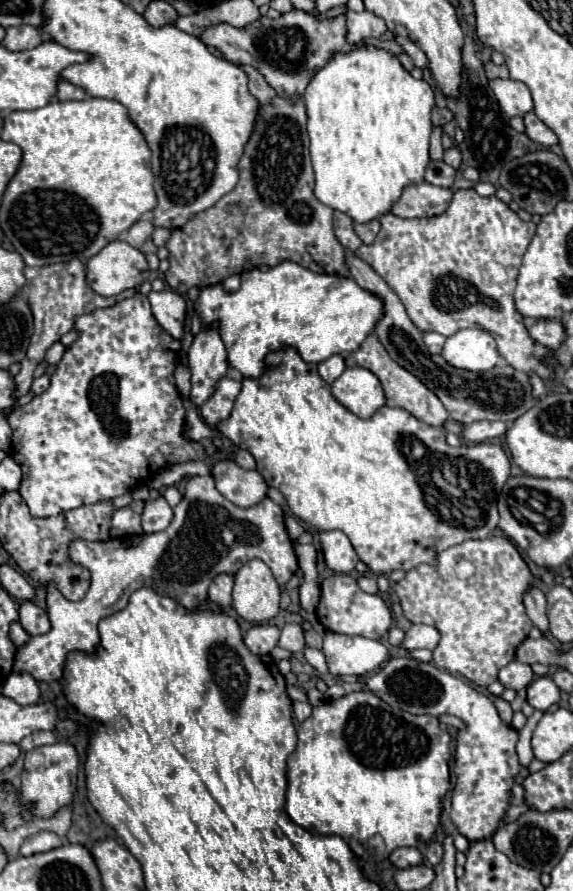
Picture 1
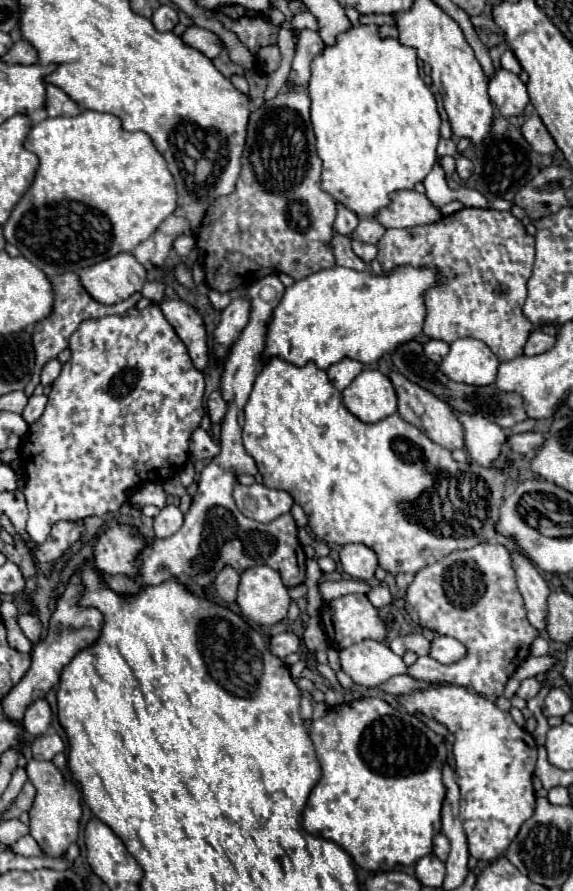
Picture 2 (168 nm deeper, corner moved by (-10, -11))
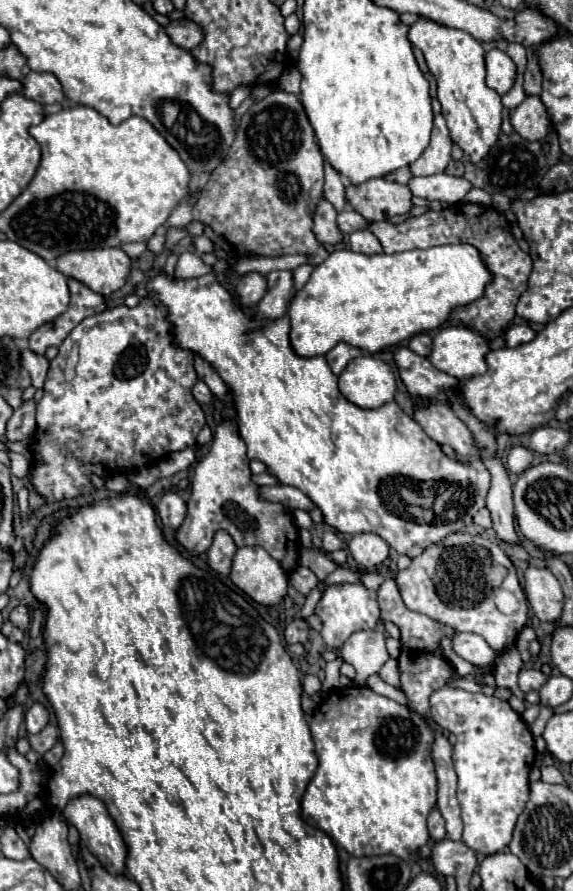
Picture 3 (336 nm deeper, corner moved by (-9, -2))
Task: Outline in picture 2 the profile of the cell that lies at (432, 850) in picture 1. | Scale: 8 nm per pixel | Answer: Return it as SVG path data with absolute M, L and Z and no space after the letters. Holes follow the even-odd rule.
M442 832L436 834L436 836L434 836L434 854L440 856L440 860L446 860L446 858L448 858L448 848L450 848L448 838L446 838Z

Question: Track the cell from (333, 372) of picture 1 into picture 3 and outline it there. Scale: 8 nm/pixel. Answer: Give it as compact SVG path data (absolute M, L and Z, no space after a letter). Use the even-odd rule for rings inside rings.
M339 343L339 345L335 345L325 357L327 357L327 361L329 361L331 371L333 371L335 375L339 375L339 373L347 367L347 363L349 363L351 359L359 357L361 353L363 353L363 351L357 349L357 347L351 347L351 345L347 345L347 343Z

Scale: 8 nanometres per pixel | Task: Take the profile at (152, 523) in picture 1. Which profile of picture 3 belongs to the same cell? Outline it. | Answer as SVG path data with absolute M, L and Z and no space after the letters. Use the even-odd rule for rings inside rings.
M167 491L167 493L161 497L159 505L157 505L157 513L159 513L161 523L163 523L165 527L177 529L177 527L183 523L183 519L185 519L187 505L185 505L185 501L183 501L177 493Z

